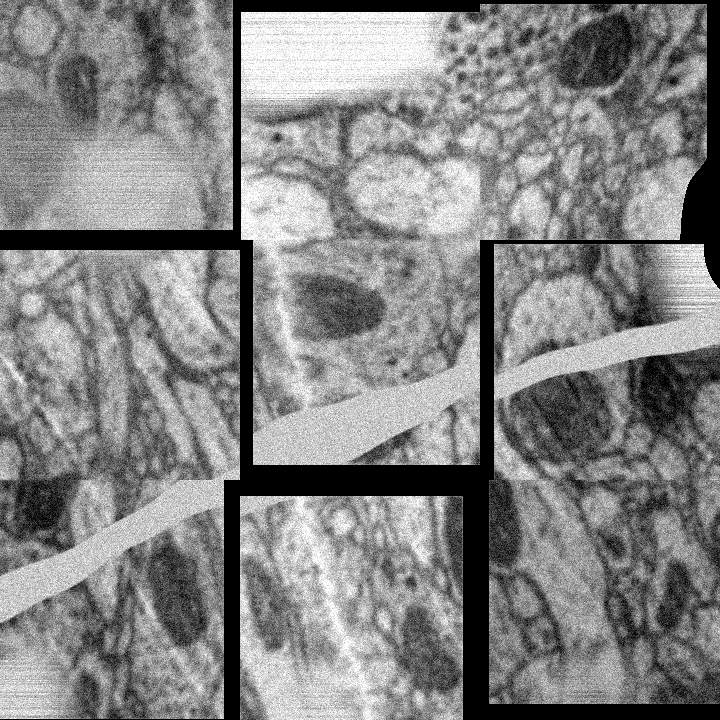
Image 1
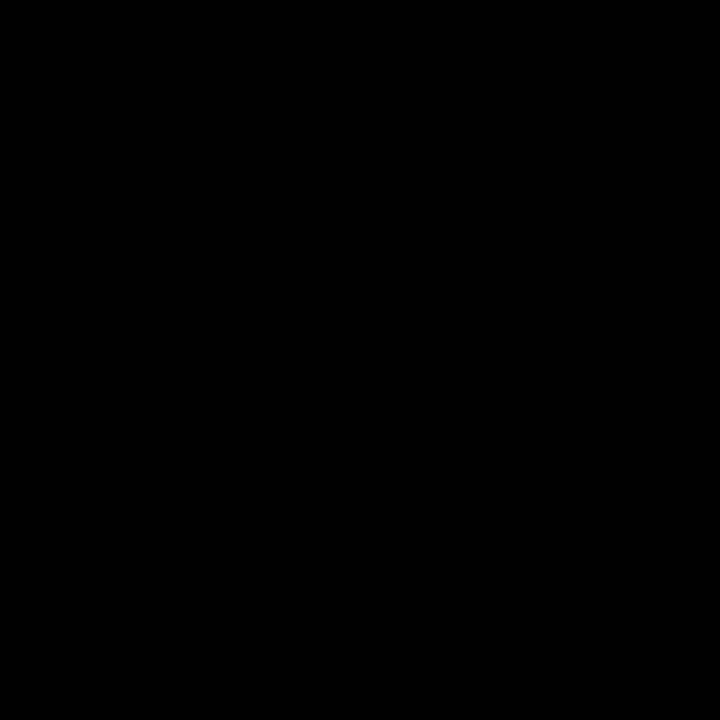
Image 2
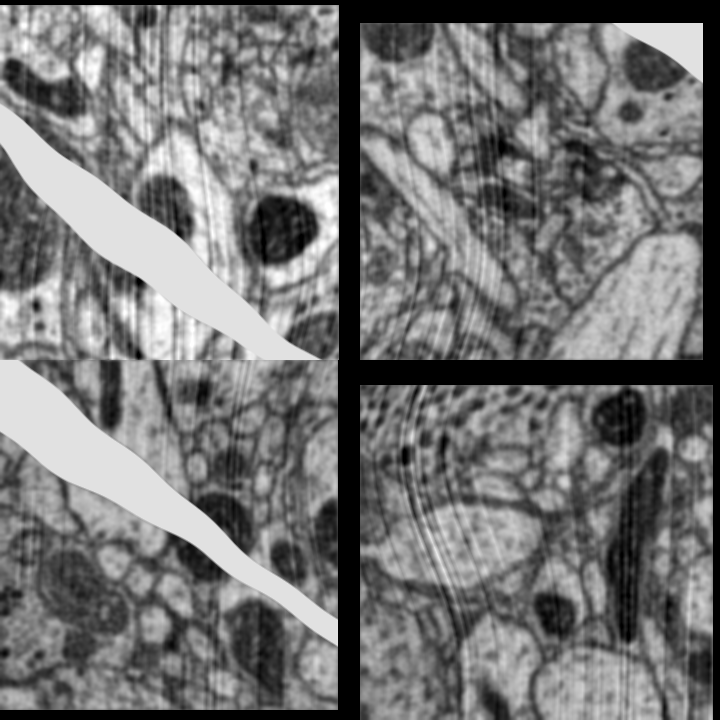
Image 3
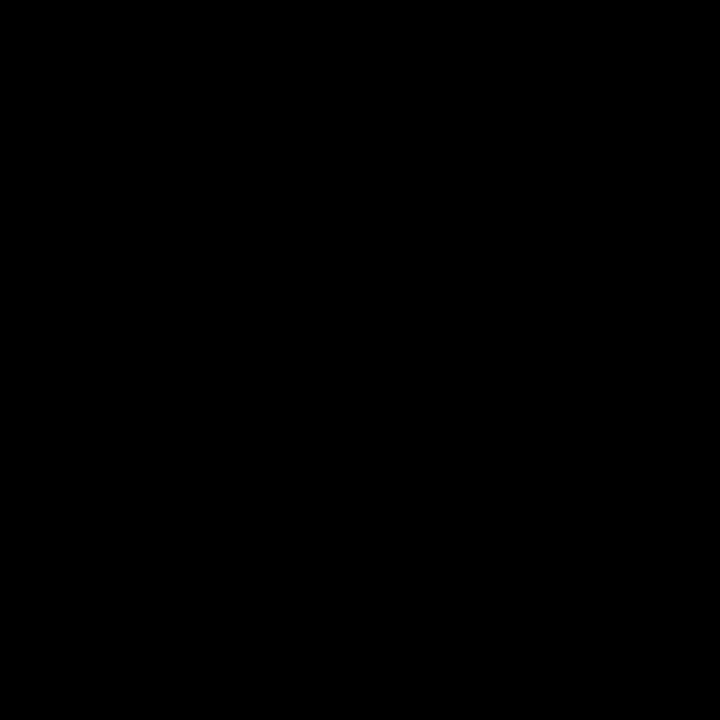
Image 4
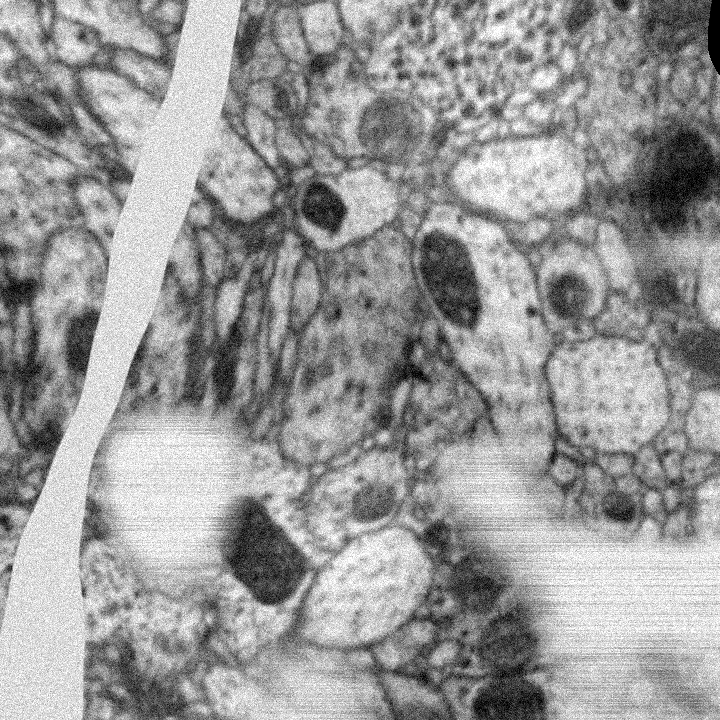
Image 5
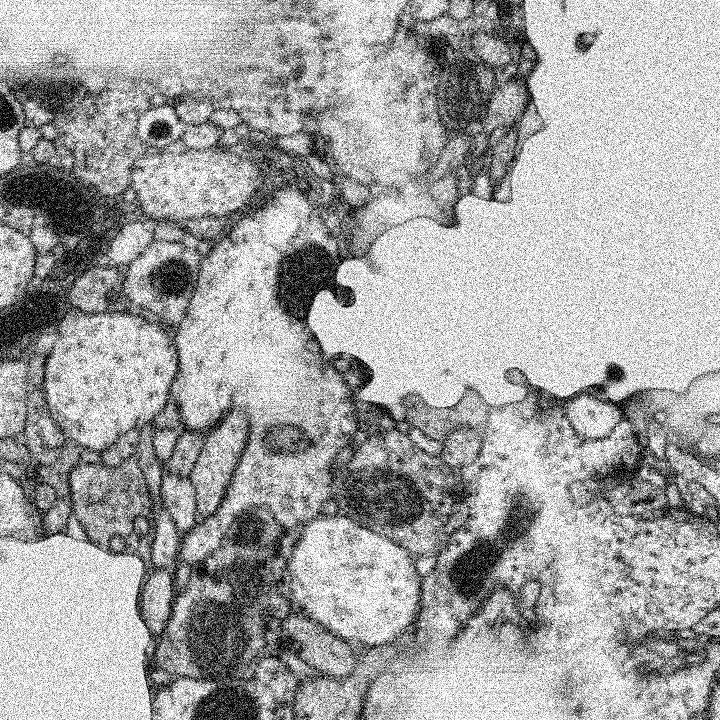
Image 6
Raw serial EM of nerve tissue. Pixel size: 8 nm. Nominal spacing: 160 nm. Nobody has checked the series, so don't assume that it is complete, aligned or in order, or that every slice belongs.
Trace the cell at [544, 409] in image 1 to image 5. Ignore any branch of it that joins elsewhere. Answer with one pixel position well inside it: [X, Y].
[609, 396]

